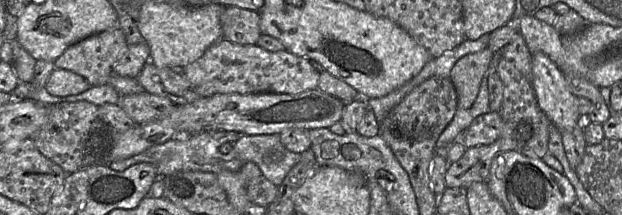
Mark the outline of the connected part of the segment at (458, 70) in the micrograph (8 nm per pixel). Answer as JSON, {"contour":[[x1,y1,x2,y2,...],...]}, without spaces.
{"contour":[[486,47,479,52,461,57,451,69,449,79,457,92,459,109,468,109,473,105,493,54]]}

